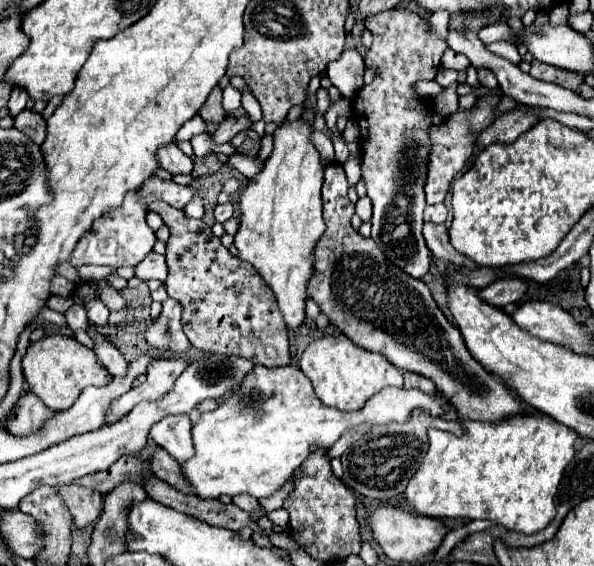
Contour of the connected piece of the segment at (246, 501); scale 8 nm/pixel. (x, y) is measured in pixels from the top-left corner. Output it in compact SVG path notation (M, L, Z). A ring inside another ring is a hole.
M240 494L240 496L234 496L232 502L236 502L236 506L240 506L242 510L246 512L252 512L256 506L258 506L258 500L252 498L250 494Z

